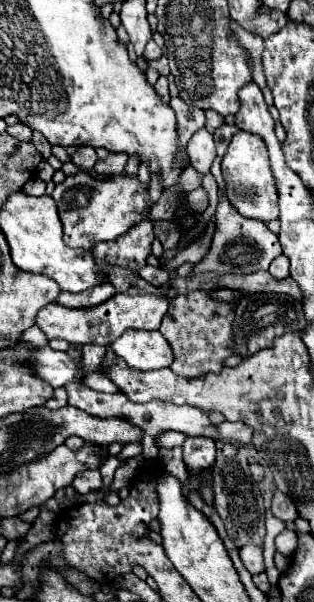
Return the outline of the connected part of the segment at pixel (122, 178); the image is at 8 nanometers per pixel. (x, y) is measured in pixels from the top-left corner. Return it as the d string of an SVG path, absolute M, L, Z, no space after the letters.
M77 172L75 176L67 176L61 184L57 184L51 198L55 200L63 222L65 244L85 250L95 248L99 242L115 240L141 220L149 218L149 208L153 204L149 198L149 186L141 184L137 176L127 174L95 180L89 172Z

